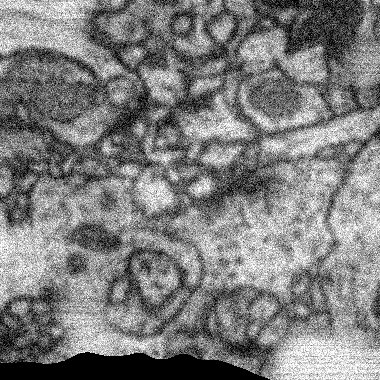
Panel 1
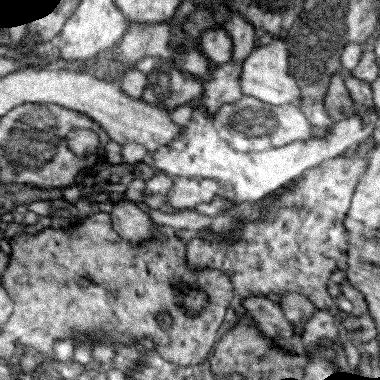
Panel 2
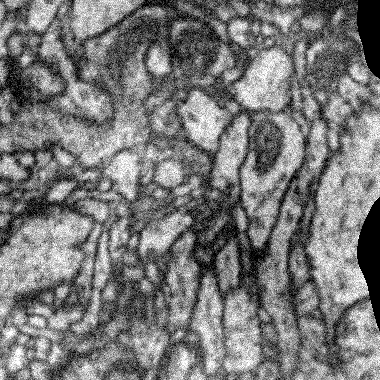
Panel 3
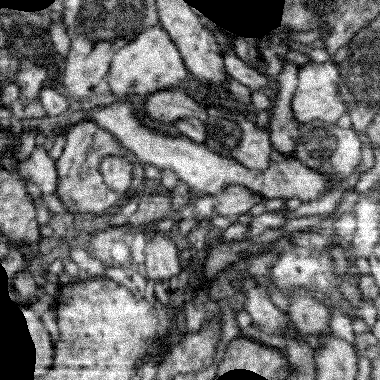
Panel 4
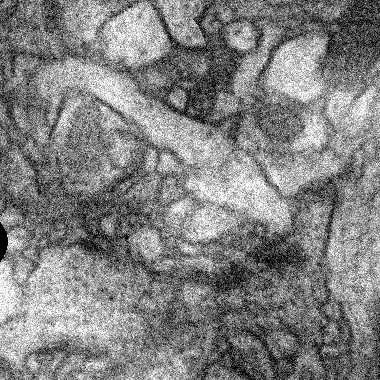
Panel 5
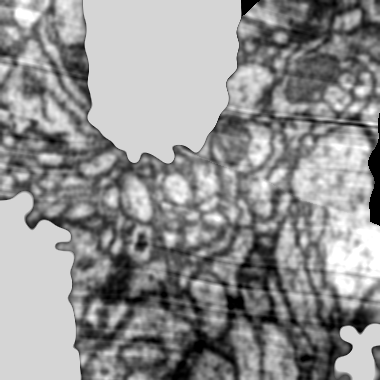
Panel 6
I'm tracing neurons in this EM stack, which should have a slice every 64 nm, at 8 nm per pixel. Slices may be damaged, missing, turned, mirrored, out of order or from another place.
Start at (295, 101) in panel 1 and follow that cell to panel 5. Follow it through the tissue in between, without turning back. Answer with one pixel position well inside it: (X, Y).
(275, 124)

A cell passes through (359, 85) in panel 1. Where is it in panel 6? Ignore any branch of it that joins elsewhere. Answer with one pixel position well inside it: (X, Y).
(298, 128)

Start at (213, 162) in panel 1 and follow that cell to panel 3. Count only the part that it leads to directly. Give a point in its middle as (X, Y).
(169, 175)

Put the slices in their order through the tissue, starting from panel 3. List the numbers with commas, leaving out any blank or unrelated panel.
3, 6, 4, 5, 2, 1

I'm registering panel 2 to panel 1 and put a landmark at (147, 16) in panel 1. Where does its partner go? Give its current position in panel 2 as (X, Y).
(139, 39)

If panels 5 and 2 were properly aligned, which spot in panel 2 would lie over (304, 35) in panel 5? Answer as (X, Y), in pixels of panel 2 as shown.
(266, 48)

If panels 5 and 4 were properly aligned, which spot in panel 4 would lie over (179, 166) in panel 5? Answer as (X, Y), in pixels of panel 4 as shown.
(189, 189)

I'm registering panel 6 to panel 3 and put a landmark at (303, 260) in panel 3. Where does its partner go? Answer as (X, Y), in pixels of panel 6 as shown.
(317, 250)

